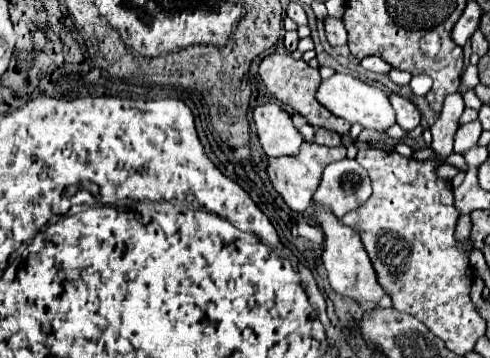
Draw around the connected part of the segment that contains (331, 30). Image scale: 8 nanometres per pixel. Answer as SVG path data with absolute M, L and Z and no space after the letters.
M327 17L325 19L325 33L327 33L327 41L337 47L337 45L347 45L347 31L341 19L333 19Z

